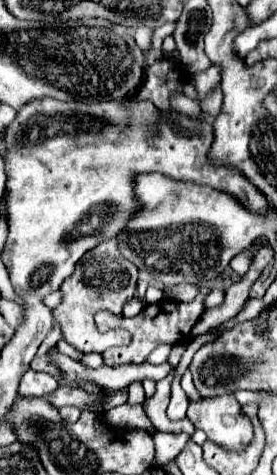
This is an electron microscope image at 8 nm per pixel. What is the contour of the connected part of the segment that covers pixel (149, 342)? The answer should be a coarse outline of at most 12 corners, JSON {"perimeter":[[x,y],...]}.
{"perimeter":[[210,288],[192,302],[160,300],[138,316],[96,314],[132,342],[108,348],[106,366],[142,364],[166,338],[188,338]]}

